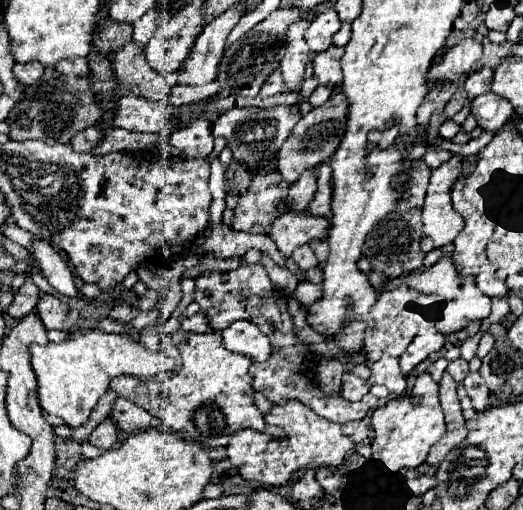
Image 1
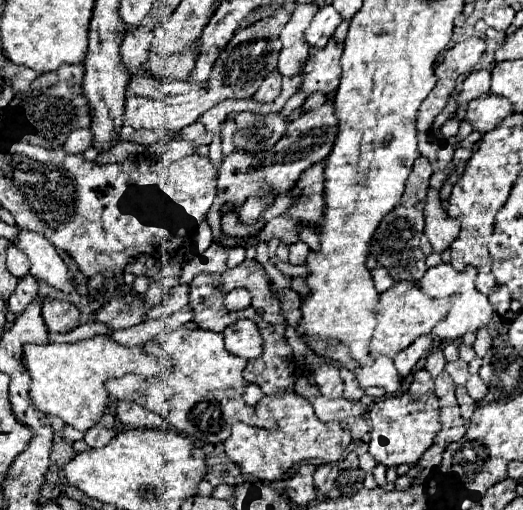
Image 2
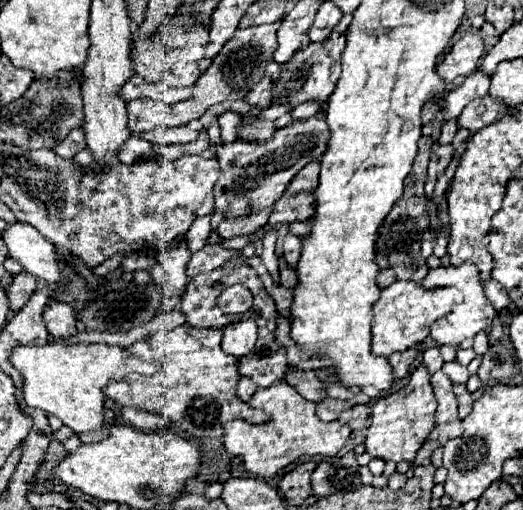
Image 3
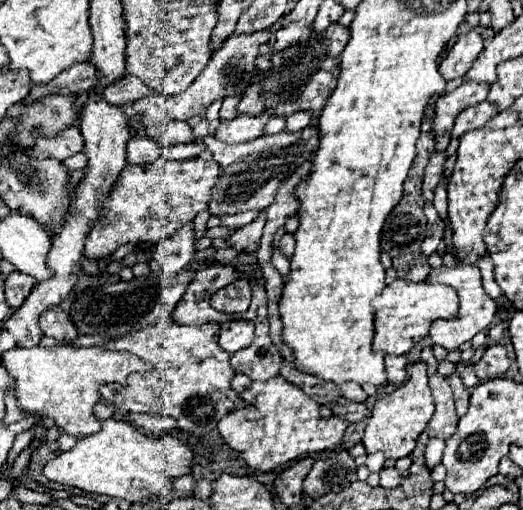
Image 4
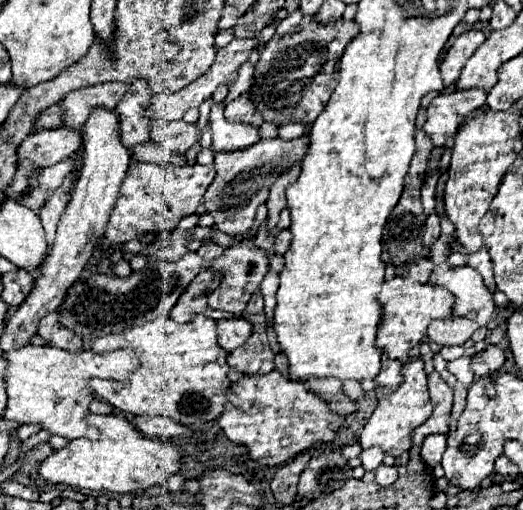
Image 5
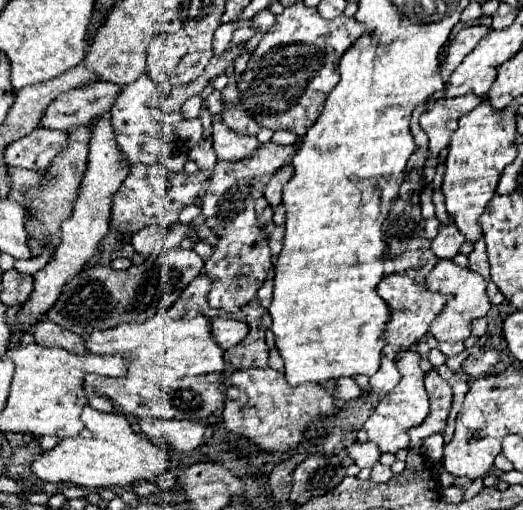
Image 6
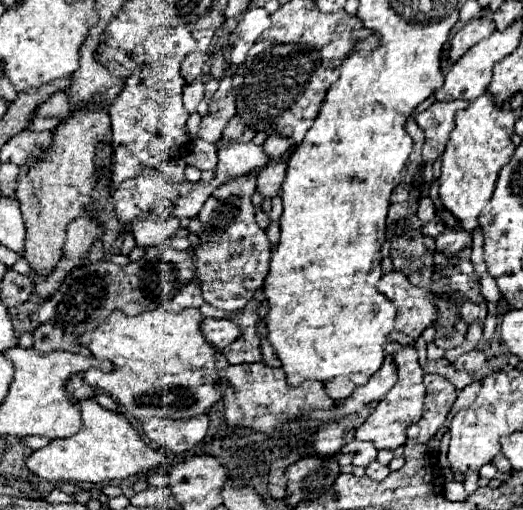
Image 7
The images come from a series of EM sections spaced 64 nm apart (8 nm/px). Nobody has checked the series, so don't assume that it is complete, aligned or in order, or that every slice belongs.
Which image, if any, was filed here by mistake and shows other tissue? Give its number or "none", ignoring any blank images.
none

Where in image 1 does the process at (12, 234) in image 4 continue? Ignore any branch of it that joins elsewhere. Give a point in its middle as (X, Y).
(51, 264)

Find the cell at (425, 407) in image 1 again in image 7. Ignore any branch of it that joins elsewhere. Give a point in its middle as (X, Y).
(404, 405)

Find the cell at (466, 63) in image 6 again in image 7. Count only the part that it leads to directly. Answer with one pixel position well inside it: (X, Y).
(471, 76)

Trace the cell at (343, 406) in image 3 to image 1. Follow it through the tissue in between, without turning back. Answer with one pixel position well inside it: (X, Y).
(247, 294)

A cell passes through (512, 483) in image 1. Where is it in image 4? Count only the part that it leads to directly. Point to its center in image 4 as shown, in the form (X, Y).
(494, 496)

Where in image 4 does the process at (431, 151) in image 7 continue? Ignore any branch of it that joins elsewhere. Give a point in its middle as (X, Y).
(447, 108)

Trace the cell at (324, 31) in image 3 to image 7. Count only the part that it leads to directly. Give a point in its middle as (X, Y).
(334, 1)

